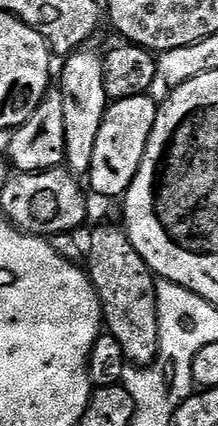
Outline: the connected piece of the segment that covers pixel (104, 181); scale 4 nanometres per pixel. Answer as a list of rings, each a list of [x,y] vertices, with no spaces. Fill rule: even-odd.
[[[148,94],[113,100],[109,103],[102,118],[102,126],[98,126],[94,158],[90,158],[90,170],[86,177],[87,183],[92,183],[92,188],[98,195],[120,198],[128,191],[128,187],[138,174],[138,166],[142,166],[146,146],[154,130],[157,111],[157,102]]]

